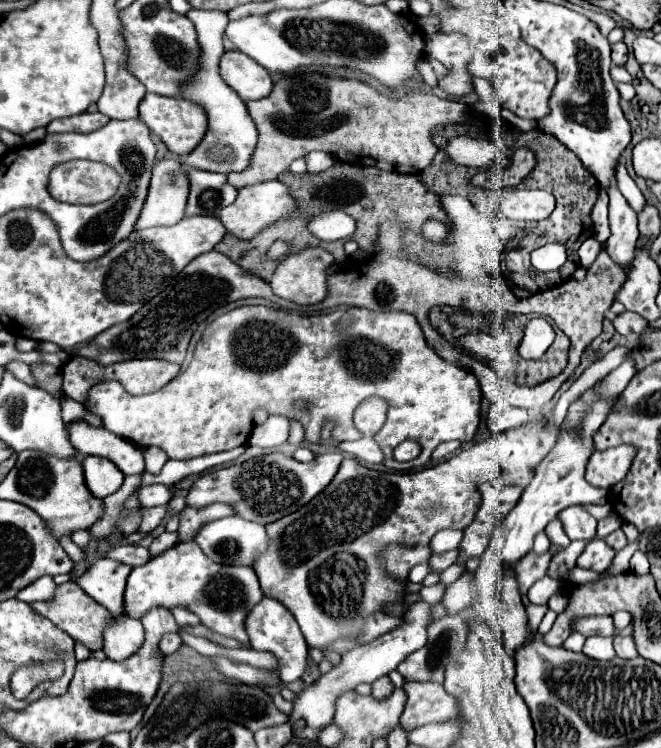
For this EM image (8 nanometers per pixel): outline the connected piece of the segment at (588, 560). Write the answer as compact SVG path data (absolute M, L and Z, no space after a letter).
M594 540L592 544L586 546L586 550L582 552L582 556L578 558L578 566L602 572L602 570L610 568L614 556L616 556L614 548L610 548L604 540Z

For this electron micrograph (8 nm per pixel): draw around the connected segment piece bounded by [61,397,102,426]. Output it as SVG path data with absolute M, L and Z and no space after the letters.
M67 397L61 399L62 406L62 418L66 424L75 419L82 419L88 422L88 424L94 424L94 426L102 426L100 424L100 418L92 416L92 413L86 411L83 404L72 400Z

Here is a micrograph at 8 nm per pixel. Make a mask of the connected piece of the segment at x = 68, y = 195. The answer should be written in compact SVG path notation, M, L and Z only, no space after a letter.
M73 160L56 164L50 170L48 190L66 204L96 204L116 194L120 176L104 164Z

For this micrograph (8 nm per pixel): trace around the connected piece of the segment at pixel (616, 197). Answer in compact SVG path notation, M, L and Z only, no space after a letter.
M616 184L608 188L608 196L610 196L610 228L612 228L612 236L608 238L608 252L618 264L628 268L634 258L636 240L640 236L636 212L630 208L630 204L626 202Z

